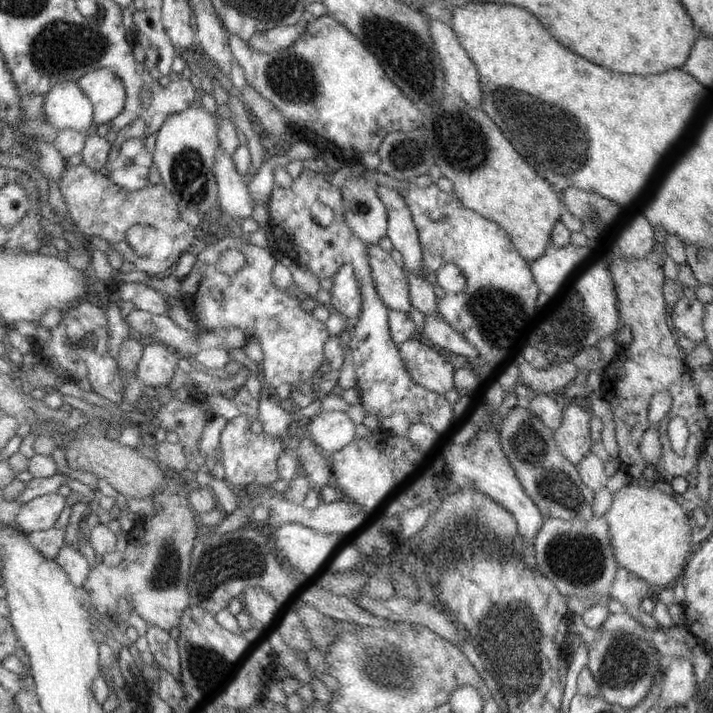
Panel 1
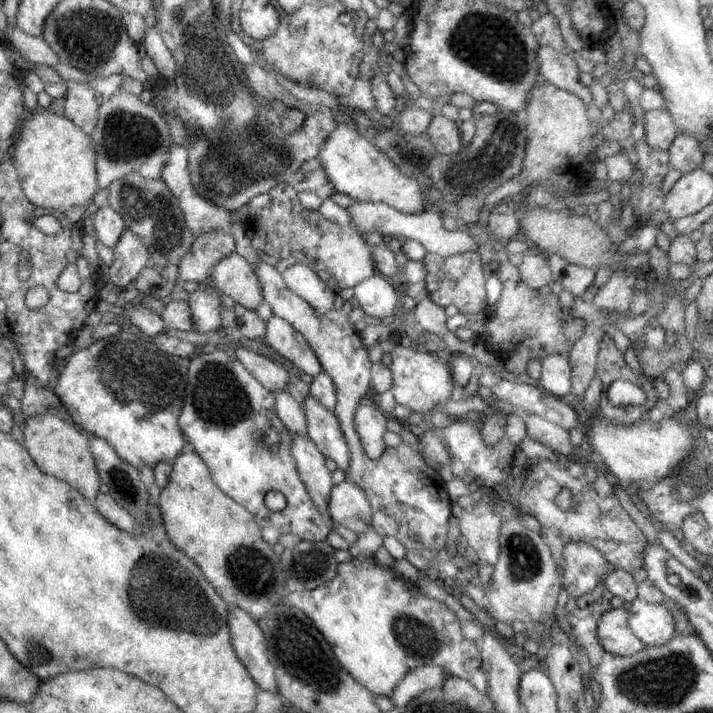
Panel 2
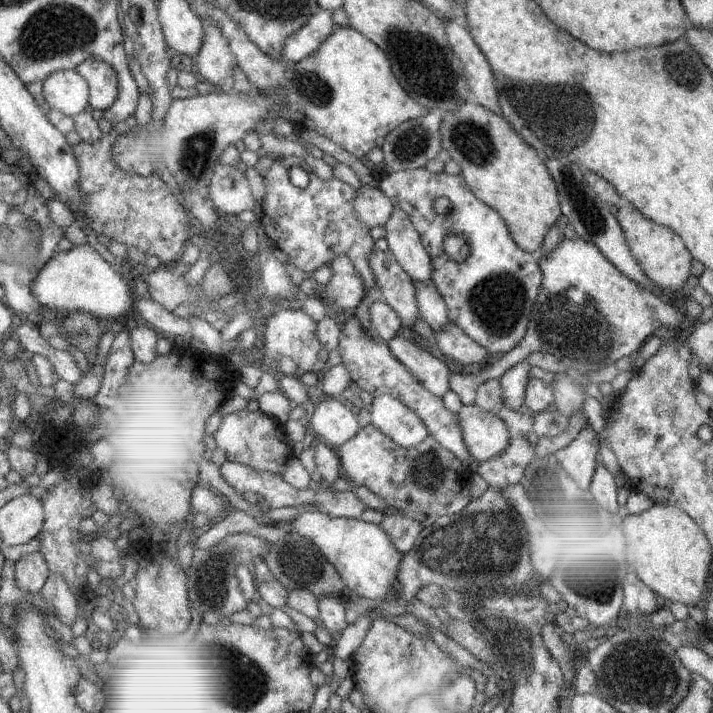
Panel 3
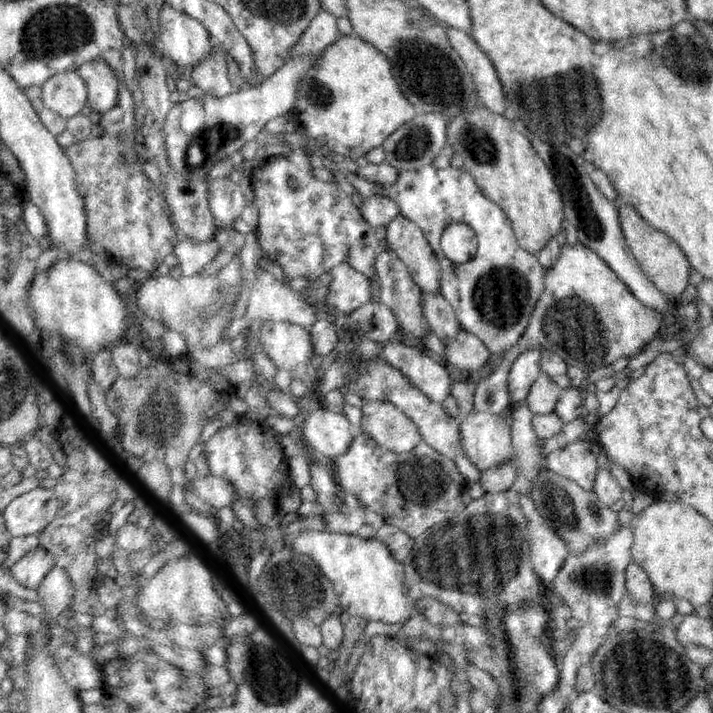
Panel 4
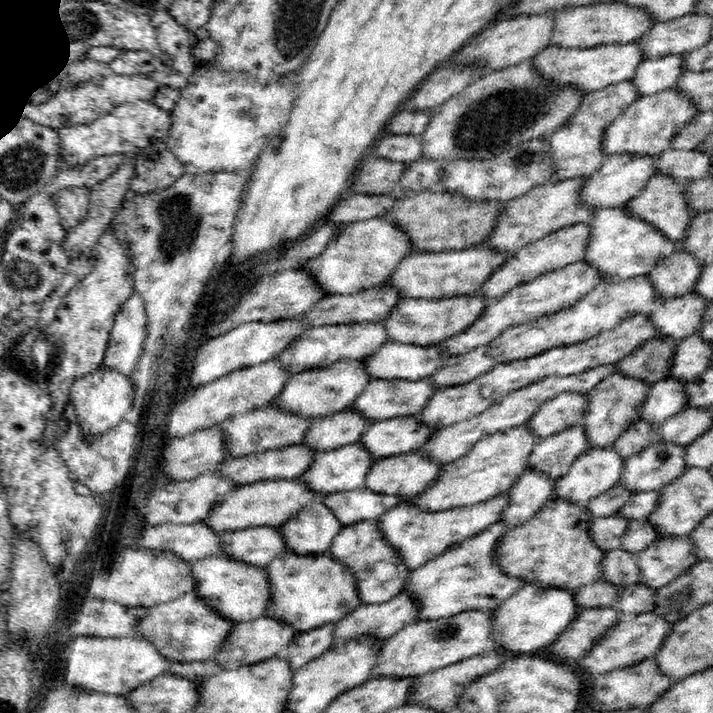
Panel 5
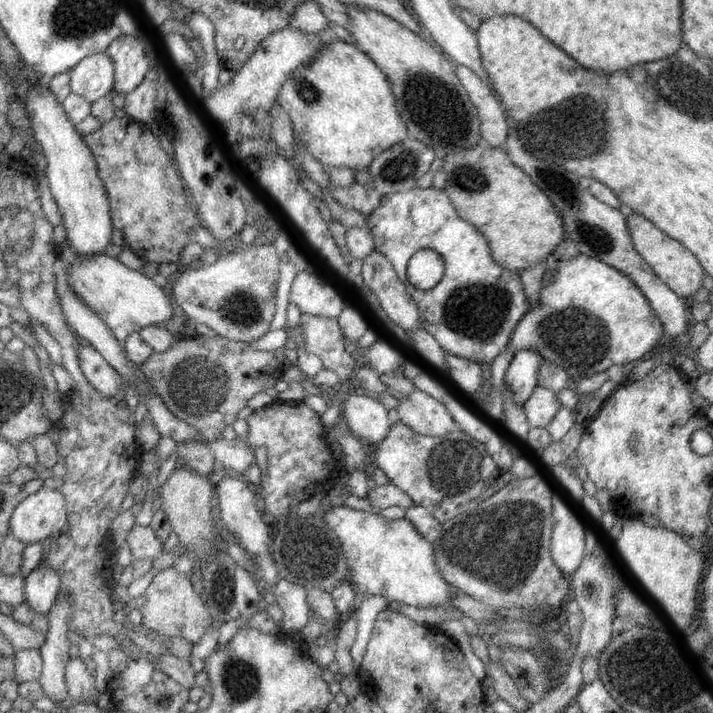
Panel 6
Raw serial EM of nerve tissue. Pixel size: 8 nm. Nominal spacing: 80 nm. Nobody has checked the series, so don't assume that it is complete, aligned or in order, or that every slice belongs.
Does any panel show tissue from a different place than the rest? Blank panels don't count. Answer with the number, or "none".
5

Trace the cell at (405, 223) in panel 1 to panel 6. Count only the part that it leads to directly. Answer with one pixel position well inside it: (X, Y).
(378, 275)

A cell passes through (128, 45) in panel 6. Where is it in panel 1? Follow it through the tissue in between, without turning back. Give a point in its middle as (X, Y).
(108, 99)

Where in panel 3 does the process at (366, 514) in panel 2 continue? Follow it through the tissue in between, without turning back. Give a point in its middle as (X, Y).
(372, 207)

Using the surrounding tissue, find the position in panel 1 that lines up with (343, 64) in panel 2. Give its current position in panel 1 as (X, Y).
(356, 659)

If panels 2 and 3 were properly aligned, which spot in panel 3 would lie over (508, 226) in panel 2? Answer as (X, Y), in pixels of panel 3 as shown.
(198, 494)

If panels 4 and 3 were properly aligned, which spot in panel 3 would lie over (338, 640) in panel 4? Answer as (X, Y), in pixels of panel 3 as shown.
(338, 619)

